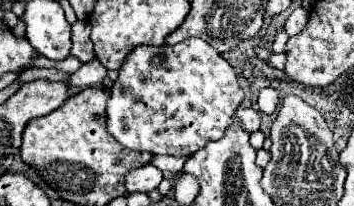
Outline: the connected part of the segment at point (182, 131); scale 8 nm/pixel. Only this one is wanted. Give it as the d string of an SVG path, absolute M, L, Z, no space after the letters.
M187 38L175 46L137 46L125 60L125 64L119 68L119 78L113 82L113 88L111 88L111 98L107 100L107 132L125 148L129 150L145 150L145 152L151 152L151 154L169 154L169 156L191 156L195 154L197 150L201 150L207 142L211 140L219 140L223 136L223 132L229 128L231 124L231 118L235 114L235 110L241 106L243 102L243 90L239 88L239 82L237 82L237 74L235 74L235 68L225 60L221 58L221 54L211 48L209 44L205 44L205 40L201 38Z

